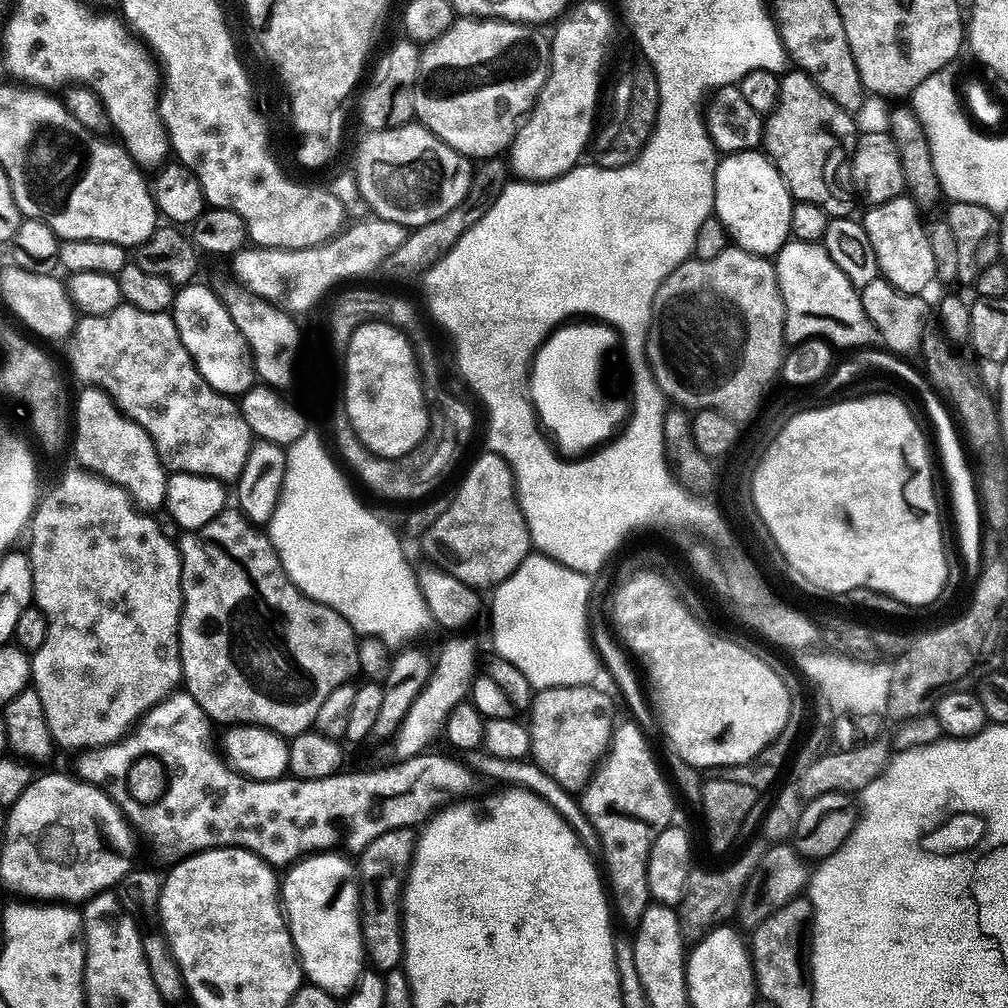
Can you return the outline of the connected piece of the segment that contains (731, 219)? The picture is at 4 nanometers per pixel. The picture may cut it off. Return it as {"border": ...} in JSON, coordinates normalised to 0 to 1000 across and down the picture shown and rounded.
{"border":[[[724,151],[721,152],[720,159],[726,163],[714,161],[710,164],[708,200],[712,205],[708,213],[718,219],[718,227],[722,230],[725,241],[729,245],[747,250],[750,254],[769,255],[774,245],[782,241],[784,237],[784,208],[788,199],[782,190],[780,181],[768,170],[761,154]]]}

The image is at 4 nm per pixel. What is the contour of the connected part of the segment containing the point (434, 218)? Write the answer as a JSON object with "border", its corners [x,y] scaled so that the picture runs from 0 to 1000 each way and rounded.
{"border":[[[406,121],[384,127],[375,127],[364,132],[366,135],[353,147],[351,174],[356,193],[372,213],[387,220],[395,220],[406,228],[424,222],[432,223],[440,214],[445,214],[462,196],[468,186],[470,163],[463,155],[446,146],[433,135],[422,123]]]}

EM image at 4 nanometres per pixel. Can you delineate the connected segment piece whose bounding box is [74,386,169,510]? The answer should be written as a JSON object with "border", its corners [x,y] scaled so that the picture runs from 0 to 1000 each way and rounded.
{"border":[[[87,383],[82,387],[84,389],[73,397],[73,442],[75,438],[78,463],[122,484],[140,505],[162,505],[168,469],[149,431],[119,408],[110,392],[102,389],[102,384]]]}

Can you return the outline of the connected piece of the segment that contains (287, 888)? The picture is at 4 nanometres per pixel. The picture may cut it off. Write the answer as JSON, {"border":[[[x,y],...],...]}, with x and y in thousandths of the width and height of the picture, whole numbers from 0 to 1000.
{"border":[[[326,843],[320,847],[307,847],[294,854],[293,857],[289,858],[285,862],[286,865],[283,869],[280,869],[280,900],[284,910],[284,916],[286,922],[290,924],[290,934],[294,939],[294,946],[298,949],[298,959],[301,967],[305,970],[305,973],[309,976],[313,977],[314,980],[323,982],[329,988],[334,990],[341,990],[348,985],[349,981],[352,980],[354,974],[356,974],[359,965],[363,960],[363,949],[360,937],[360,923],[358,921],[358,910],[357,910],[357,883],[355,880],[355,869],[351,864],[351,857],[344,853],[341,849],[332,849],[332,844]]]}

